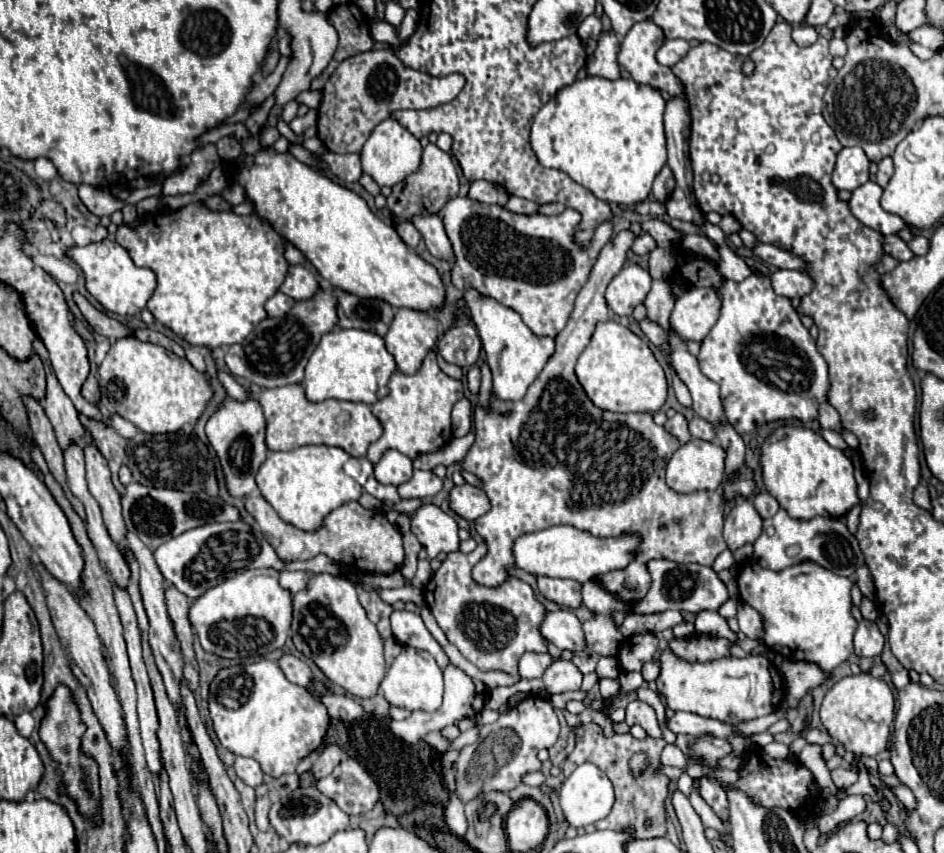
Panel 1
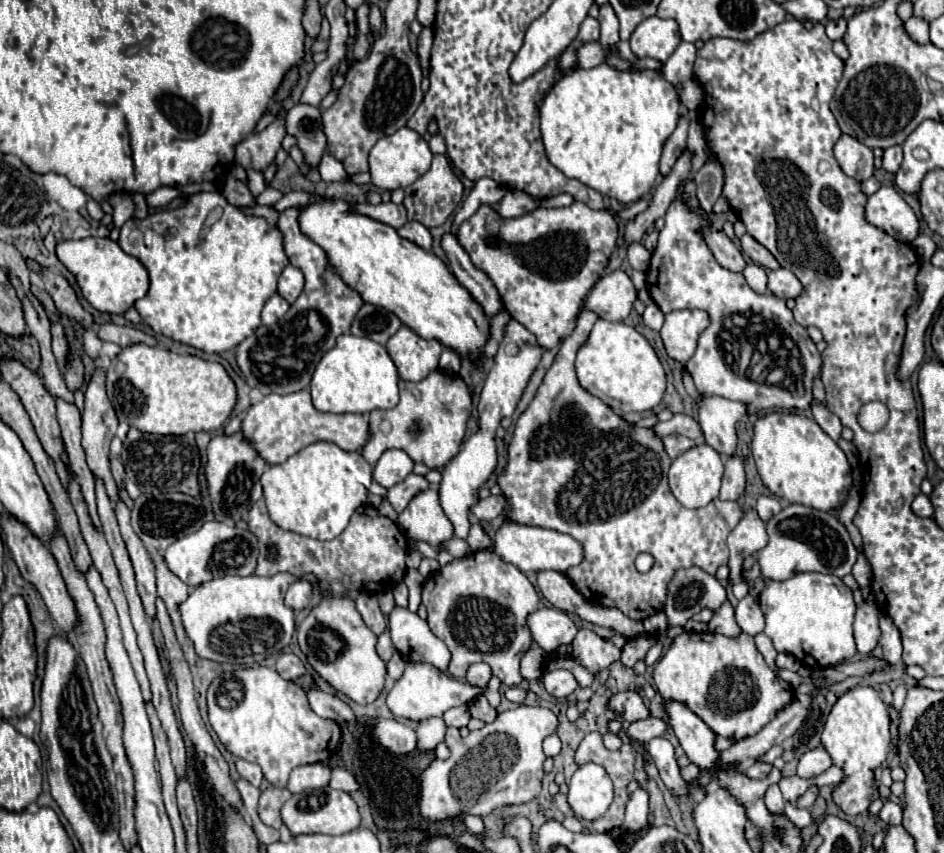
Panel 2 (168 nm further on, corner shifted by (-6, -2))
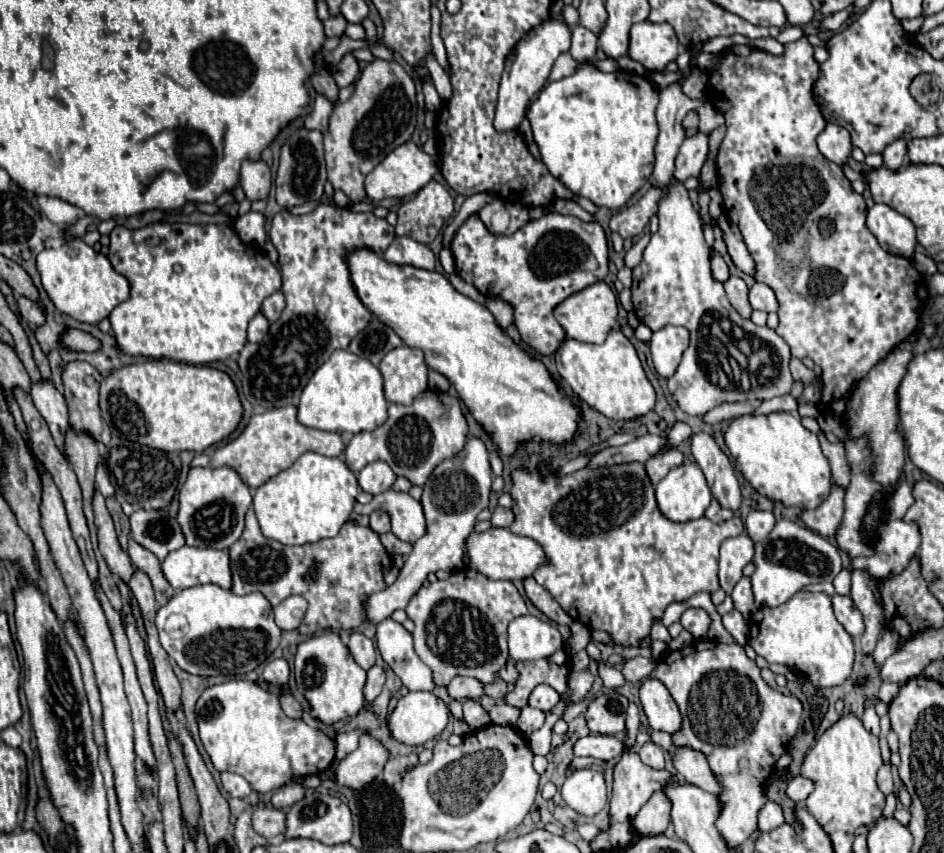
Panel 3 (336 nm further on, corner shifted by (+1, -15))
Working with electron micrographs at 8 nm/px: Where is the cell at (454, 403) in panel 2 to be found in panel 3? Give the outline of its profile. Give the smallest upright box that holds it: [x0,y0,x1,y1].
[345,390,467,486]

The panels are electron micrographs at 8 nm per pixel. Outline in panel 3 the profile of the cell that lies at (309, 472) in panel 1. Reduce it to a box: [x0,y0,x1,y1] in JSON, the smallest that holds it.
[253,452,359,546]

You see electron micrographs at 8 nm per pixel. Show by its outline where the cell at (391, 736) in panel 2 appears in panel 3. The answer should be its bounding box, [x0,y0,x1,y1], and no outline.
[335,734,389,788]

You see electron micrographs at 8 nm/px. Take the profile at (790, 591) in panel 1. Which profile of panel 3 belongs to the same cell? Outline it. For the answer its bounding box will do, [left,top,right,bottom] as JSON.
[749,592,855,688]

